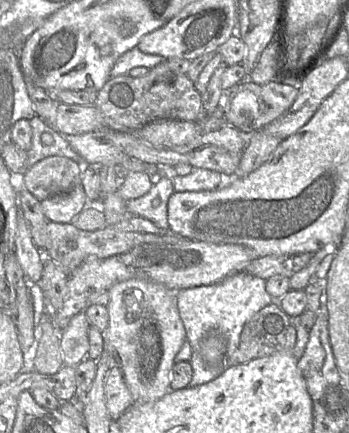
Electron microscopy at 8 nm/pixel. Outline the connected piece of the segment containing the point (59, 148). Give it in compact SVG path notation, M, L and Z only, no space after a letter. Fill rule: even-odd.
M38 115L30 121L32 128L32 143L27 151L27 168L48 156L64 156L83 167L85 164L81 156L72 149L66 137L45 123Z

